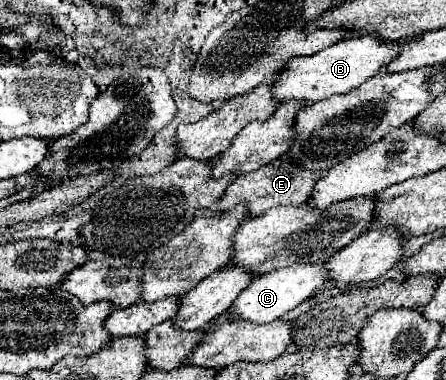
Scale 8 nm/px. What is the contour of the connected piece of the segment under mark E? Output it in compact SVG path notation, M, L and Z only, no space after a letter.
M275 159L273 163L261 167L253 173L235 177L231 181L231 185L225 189L225 193L217 199L213 209L227 211L229 207L233 207L237 203L245 203L247 217L257 217L275 205L305 205L305 197L309 197L309 189L313 189L313 181L317 181L317 177L319 177L319 173L315 173L315 171L305 171L297 165L293 165L291 161Z

